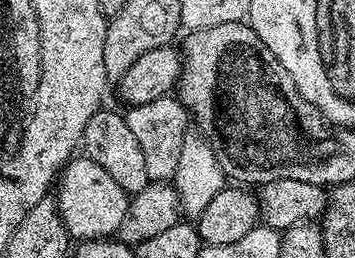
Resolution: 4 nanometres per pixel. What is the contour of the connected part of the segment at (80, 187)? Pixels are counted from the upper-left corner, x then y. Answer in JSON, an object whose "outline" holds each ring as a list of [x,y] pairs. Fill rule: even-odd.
{"outline":[[[75,155],[66,162],[64,170],[57,178],[56,187],[60,189],[60,193],[56,195],[56,200],[62,222],[71,238],[77,239],[79,242],[106,239],[117,234],[120,223],[124,223],[126,212],[130,210],[130,197],[122,190],[120,183],[115,183],[112,180],[112,175],[108,175],[108,171],[104,171],[104,167],[100,167],[100,163],[96,163],[85,155]]]}

